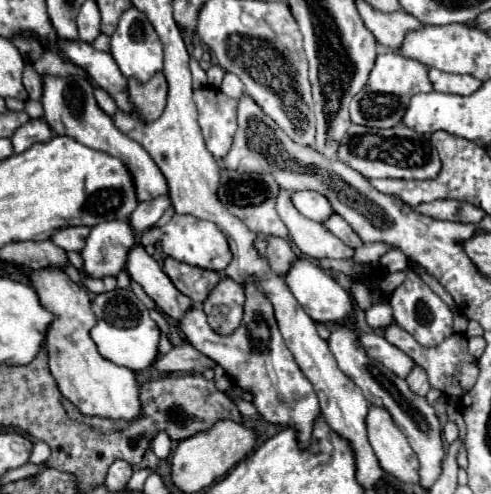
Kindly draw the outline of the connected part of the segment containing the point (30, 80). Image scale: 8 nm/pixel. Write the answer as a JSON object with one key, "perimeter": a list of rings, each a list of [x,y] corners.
{"perimeter":[[[31,63],[25,65],[23,85],[25,85],[27,93],[29,93],[29,99],[41,99],[41,93],[43,93],[43,89],[41,89],[41,75],[33,69]]]}

